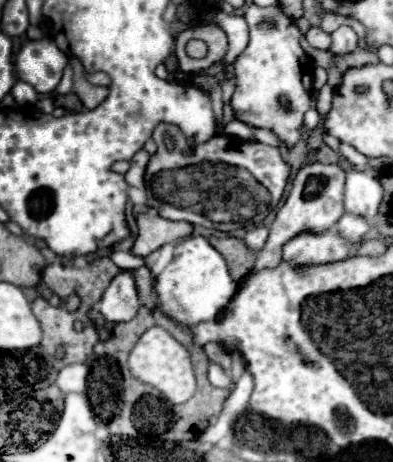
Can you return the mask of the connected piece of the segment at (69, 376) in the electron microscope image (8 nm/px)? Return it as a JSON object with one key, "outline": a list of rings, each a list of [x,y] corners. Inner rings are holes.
{"outline":[[[70,364],[58,372],[56,386],[68,394],[68,392],[86,392],[86,376],[88,366],[86,364]]]}

